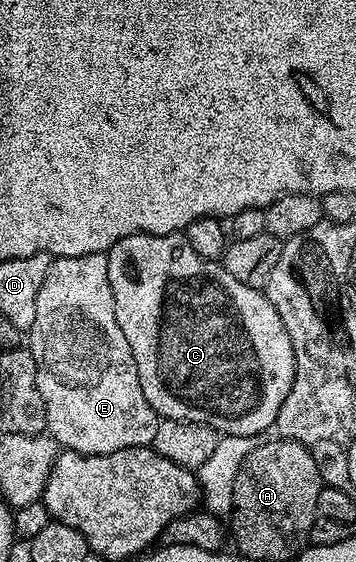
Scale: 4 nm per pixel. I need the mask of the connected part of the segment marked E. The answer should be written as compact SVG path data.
M106 253L86 254L72 258L55 258L49 272L45 276L45 284L41 284L41 292L37 292L37 317L29 331L29 349L37 364L37 388L41 392L41 400L45 400L45 416L50 437L59 443L60 447L75 450L79 454L108 454L134 446L151 446L157 436L159 415L145 400L145 392L141 392L141 380L137 380L137 364L133 364L133 351L125 341L121 328L117 328L117 312L113 308L113 288L109 288L109 264Z

